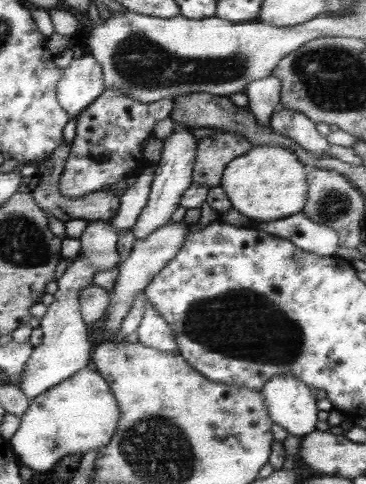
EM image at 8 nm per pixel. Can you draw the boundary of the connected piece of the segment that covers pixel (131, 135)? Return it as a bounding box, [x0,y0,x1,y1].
[60,90,175,198]

